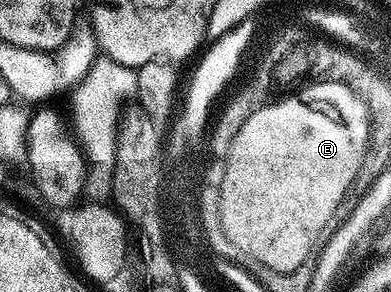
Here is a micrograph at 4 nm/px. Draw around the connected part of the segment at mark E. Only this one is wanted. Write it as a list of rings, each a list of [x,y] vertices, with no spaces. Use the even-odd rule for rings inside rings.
[[[314,81],[302,88],[304,89],[299,95],[290,95],[287,99],[279,98],[277,101],[271,101],[244,121],[243,127],[236,133],[233,142],[234,153],[226,159],[228,161],[226,191],[222,191],[220,200],[222,219],[226,219],[226,231],[230,231],[230,235],[234,235],[234,243],[237,243],[237,248],[241,248],[248,257],[256,257],[256,261],[264,261],[264,265],[268,265],[268,269],[277,271],[294,271],[301,263],[307,262],[311,258],[309,256],[310,246],[313,245],[314,238],[322,230],[327,230],[332,213],[336,209],[336,205],[340,205],[340,197],[344,197],[344,193],[352,185],[352,181],[360,169],[360,161],[364,161],[364,153],[370,143],[370,114],[362,98],[356,93],[352,93],[352,89],[348,89],[348,85],[333,81]]]

